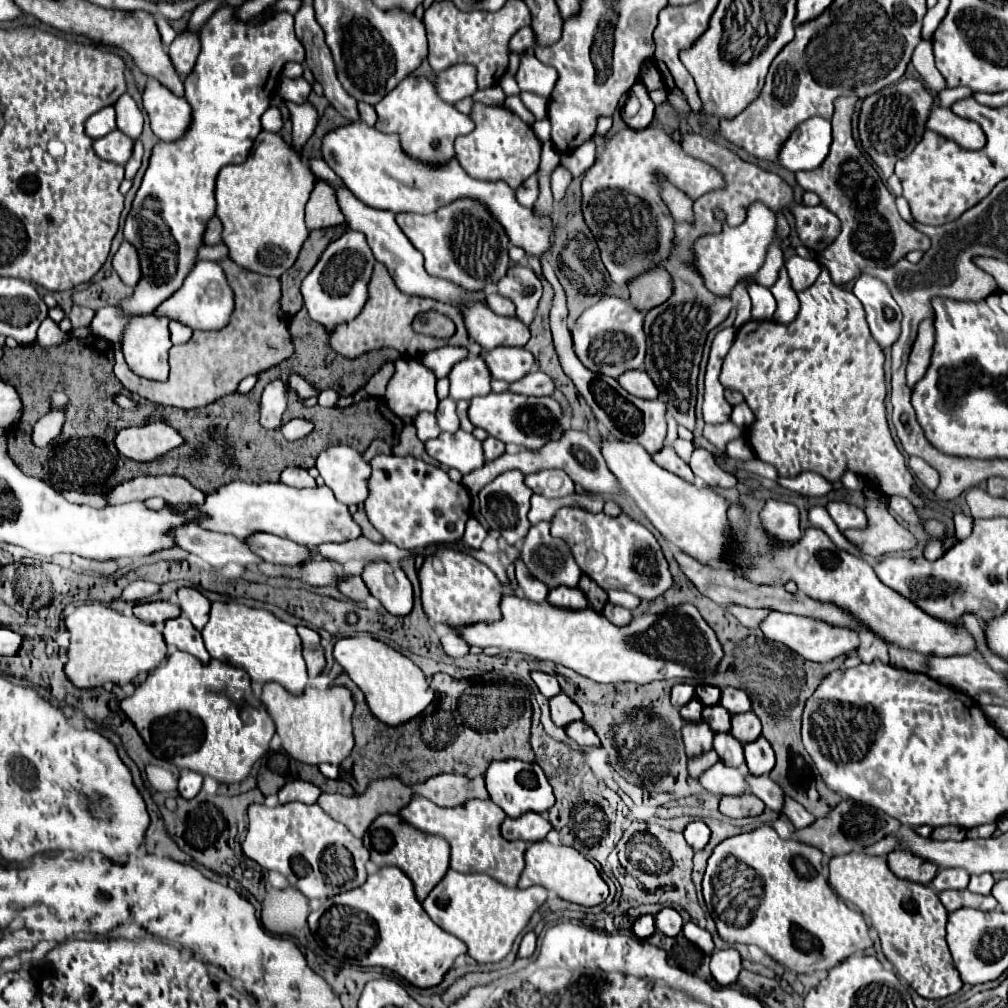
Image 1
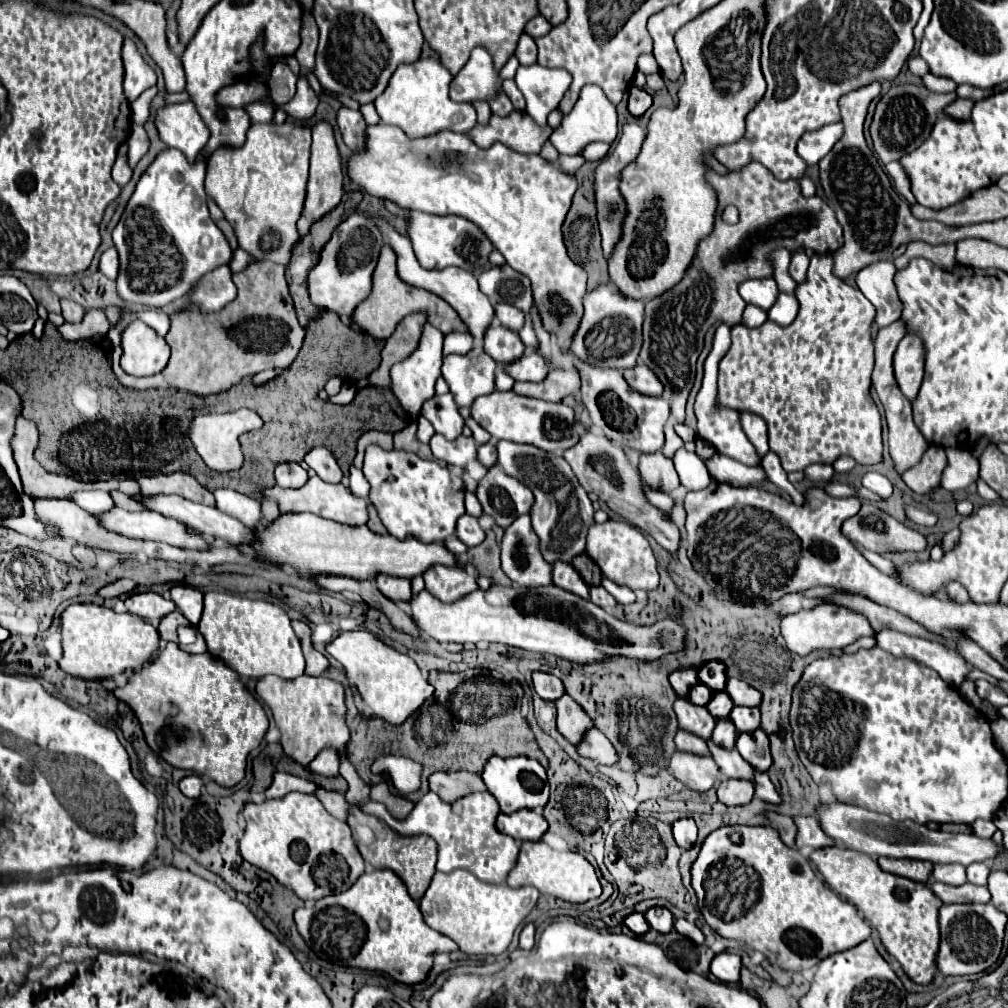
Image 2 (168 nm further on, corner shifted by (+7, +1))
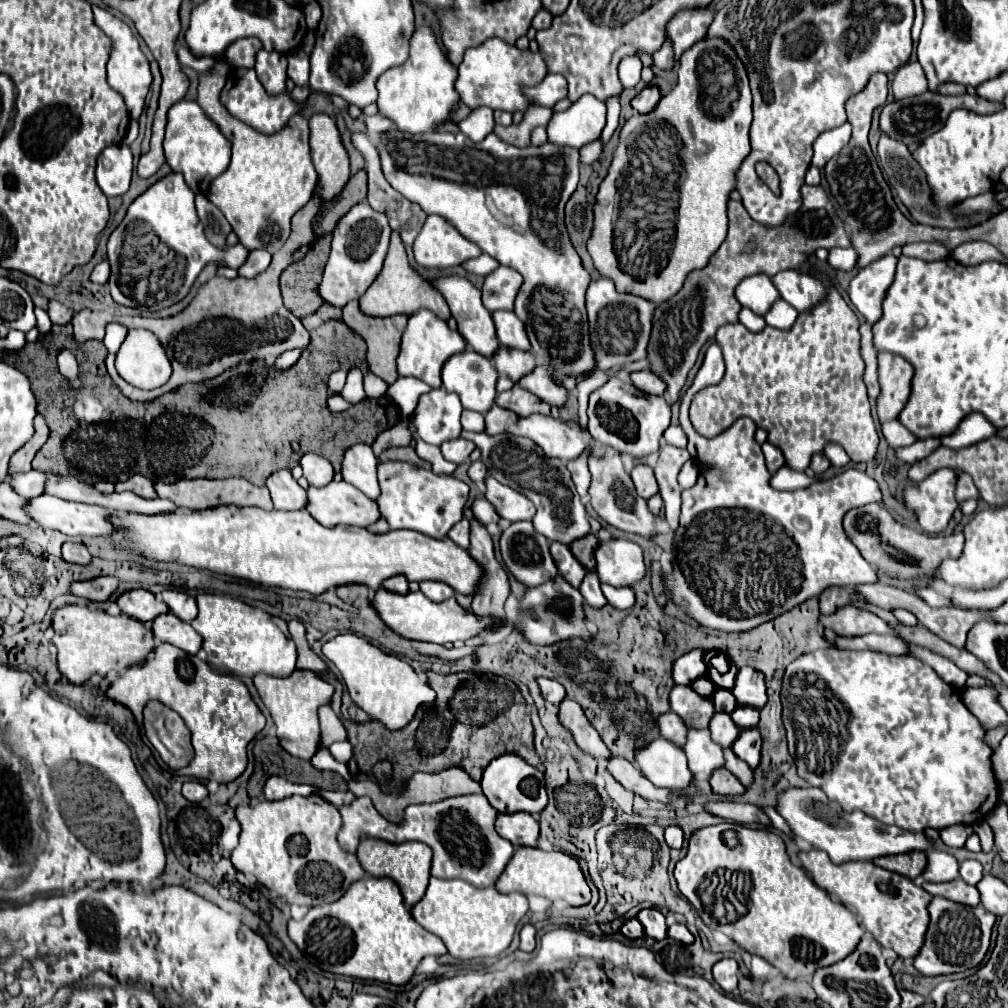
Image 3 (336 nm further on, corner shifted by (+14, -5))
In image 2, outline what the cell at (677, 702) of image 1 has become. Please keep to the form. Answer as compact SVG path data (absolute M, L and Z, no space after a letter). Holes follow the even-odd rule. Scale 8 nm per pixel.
M683 668L683 670L675 670L671 676L669 676L669 682L671 686L675 688L677 696L687 696L691 686L695 686L699 682L697 678L697 668Z

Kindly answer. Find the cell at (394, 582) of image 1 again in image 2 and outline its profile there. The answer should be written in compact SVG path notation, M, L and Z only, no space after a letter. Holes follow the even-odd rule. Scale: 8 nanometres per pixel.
M379 574L375 578L375 582L377 582L377 588L393 602L407 602L411 598L411 580L409 578Z

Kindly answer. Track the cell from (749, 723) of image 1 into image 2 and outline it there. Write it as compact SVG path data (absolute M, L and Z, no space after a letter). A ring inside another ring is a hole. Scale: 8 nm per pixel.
M735 706L729 718L737 726L737 732L751 732L751 730L757 730L761 726L761 712L759 712L759 708Z

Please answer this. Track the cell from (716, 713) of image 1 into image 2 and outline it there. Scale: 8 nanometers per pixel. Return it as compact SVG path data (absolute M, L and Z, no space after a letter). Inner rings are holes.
M719 692L719 694L713 694L711 702L707 704L709 712L715 716L715 718L727 718L733 710L733 702L731 702L731 696L727 692Z

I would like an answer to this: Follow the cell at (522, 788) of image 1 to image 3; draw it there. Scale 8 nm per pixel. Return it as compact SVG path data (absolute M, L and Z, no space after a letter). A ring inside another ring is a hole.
M504 754L504 756L494 758L486 766L480 784L482 784L484 796L500 814L514 814L514 812L536 814L536 812L542 812L548 802L548 796L544 790L544 774L536 770L534 766L526 764L516 754Z

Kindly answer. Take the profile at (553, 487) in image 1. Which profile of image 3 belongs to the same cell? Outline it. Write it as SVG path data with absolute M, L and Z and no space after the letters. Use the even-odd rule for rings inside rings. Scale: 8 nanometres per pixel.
M462 432L462 438L472 440L482 450L482 462L486 464L488 474L492 474L496 480L508 484L510 488L534 502L534 530L546 536L548 542L562 542L568 546L574 540L590 534L586 510L562 460L546 458L544 452L536 448L536 444L532 444L532 440L524 440L518 436L488 436L484 432Z

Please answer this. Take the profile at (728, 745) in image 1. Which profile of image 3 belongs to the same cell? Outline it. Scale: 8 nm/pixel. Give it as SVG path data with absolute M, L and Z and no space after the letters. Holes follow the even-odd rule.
M718 712L710 720L710 732L712 732L712 740L716 740L722 748L730 748L734 744L734 740L738 738L740 728L736 728L736 724L732 724L730 714Z

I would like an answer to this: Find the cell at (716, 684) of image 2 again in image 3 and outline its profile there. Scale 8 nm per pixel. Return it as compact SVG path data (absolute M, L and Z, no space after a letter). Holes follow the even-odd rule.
M708 664L708 674L706 674L706 676L710 678L710 682L714 682L714 684L716 684L716 688L726 688L726 690L730 690L730 688L732 688L732 684L734 684L736 666L734 666L734 664L730 664L730 670L728 670L726 674L720 674L720 672L716 672L716 670Z

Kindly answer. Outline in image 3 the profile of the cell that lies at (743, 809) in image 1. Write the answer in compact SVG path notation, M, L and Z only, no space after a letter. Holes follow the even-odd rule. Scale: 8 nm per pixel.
M720 768L720 772L712 774L710 786L712 786L712 792L720 796L740 796L746 792L740 780L736 780L736 776L732 776L732 772L728 772L726 768Z

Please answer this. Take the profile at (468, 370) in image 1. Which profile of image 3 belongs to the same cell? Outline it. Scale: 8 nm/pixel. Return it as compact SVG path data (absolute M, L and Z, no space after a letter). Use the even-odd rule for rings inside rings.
M464 350L446 360L442 368L442 386L460 396L466 410L486 414L494 404L498 372L490 358Z

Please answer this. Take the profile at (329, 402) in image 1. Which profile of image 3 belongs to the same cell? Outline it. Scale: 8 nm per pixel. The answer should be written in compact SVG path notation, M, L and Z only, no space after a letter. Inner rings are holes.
M336 370L334 374L330 374L330 380L328 380L328 392L330 394L338 394L344 386L344 380L346 380L346 372L344 370Z

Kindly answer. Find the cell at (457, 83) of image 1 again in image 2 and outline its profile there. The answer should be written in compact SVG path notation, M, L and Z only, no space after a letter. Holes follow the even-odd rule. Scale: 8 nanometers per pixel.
M477 46L471 52L469 62L461 68L461 72L451 82L451 98L455 102L473 102L473 100L493 100L501 90L499 72L495 72L495 64L491 54L487 54L485 46Z

